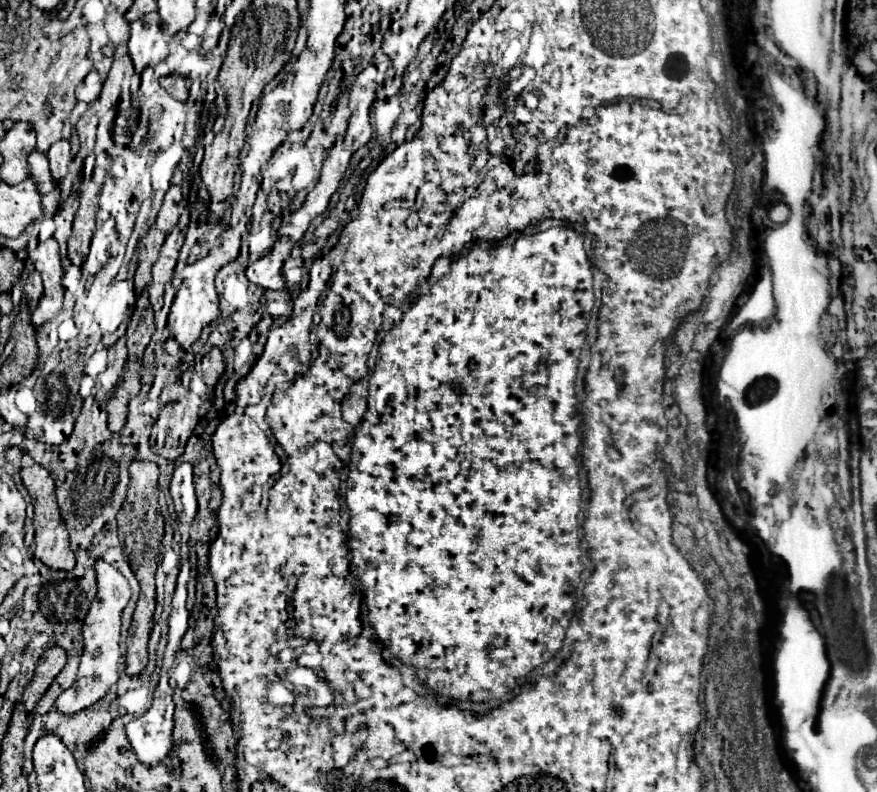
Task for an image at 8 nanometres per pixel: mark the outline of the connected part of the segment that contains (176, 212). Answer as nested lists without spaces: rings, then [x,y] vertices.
[[[170,185],[170,189],[164,195],[164,203],[160,207],[160,213],[156,217],[156,227],[168,235],[174,229],[174,225],[178,223],[178,217],[182,215],[182,211],[184,211],[184,199],[182,199],[180,187]]]

